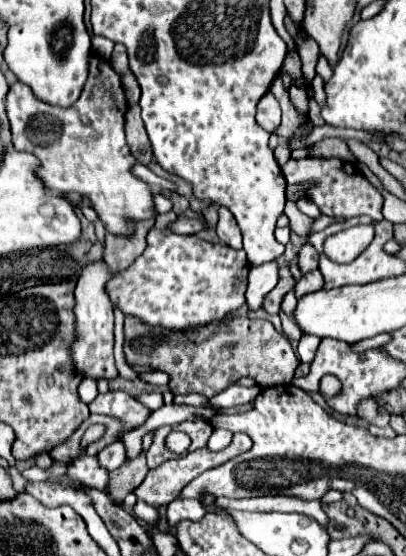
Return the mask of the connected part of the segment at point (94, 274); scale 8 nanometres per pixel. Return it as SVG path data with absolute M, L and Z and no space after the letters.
M103 259L101 261L89 261L77 281L75 289L75 315L77 315L77 339L71 345L71 357L73 365L79 373L93 379L113 379L117 377L117 367L113 359L113 305L109 301L109 295L105 293L105 283L109 283L117 273L113 273Z

